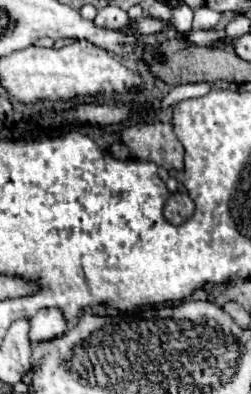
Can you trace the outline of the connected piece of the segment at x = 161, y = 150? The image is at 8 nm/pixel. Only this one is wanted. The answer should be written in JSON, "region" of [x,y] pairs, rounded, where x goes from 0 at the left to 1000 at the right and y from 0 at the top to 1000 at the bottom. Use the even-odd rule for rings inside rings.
{"region":[[[538,315],[498,325],[482,350],[546,406],[618,411],[665,431],[729,431],[729,371],[681,315]]]}

